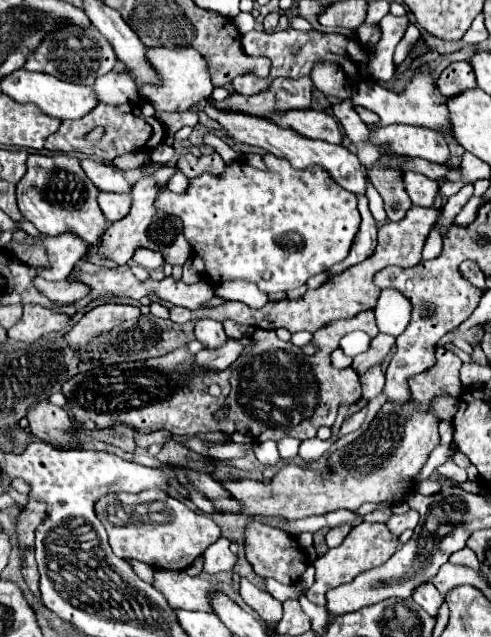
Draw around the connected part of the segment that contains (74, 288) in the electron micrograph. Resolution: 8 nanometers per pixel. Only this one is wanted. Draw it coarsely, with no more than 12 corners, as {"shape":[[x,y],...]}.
{"shape":[[43,277],[35,287],[47,299],[61,305],[75,303],[89,293],[83,283],[67,279],[51,283]]}

